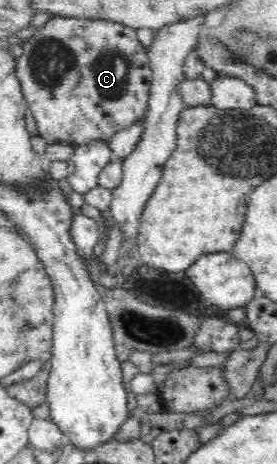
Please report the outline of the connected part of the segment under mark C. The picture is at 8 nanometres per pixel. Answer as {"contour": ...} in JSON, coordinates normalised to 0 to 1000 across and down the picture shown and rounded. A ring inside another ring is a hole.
{"contour":[[[195,34],[173,43],[159,56],[79,95],[83,116],[69,121],[58,138],[65,149],[65,166],[79,179],[79,198],[94,209],[94,220],[105,237],[116,241],[141,293],[166,302],[173,313],[195,308],[238,308],[282,319],[296,310],[325,306],[325,300],[404,300],[433,280],[448,280],[477,272],[505,252],[520,252],[531,241],[542,207],[542,190],[549,185],[552,155],[542,142],[542,127],[531,110],[498,80],[491,80],[487,65],[462,60],[440,52],[419,52],[404,45],[300,41],[260,37],[209,37]]]}

